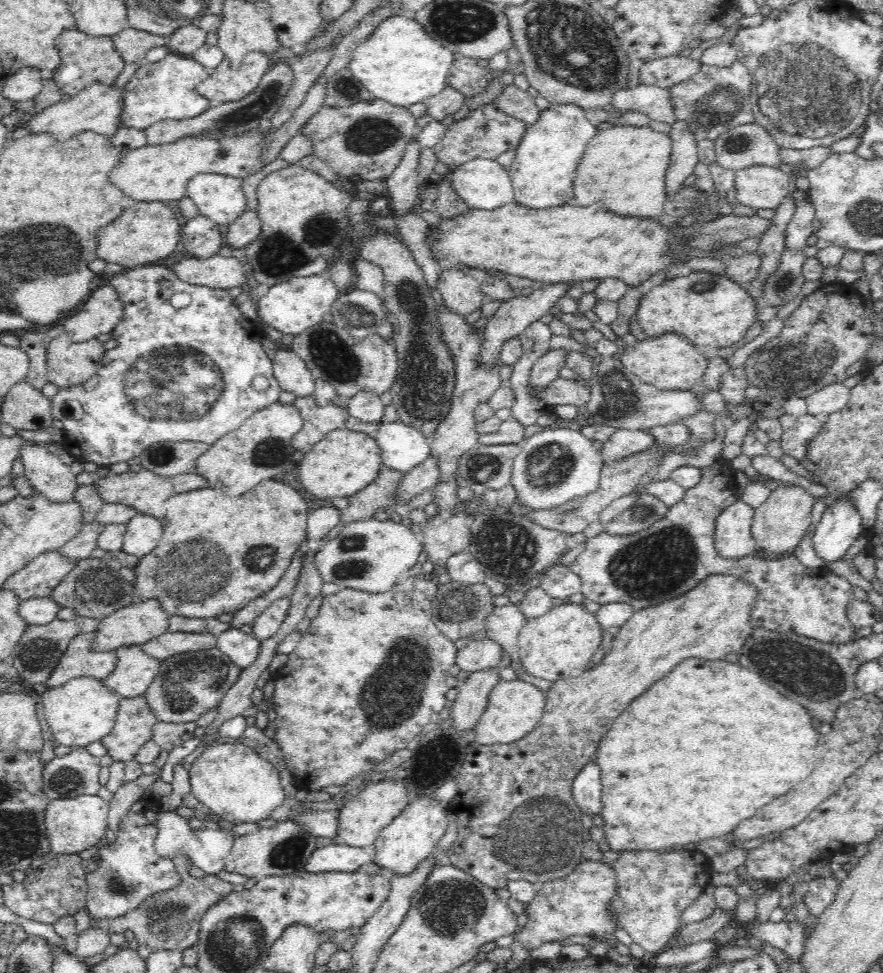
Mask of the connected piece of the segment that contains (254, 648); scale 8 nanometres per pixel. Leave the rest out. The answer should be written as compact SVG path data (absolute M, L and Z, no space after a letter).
M237 628L228 629L217 637L217 648L242 670L256 662L261 646L261 641L253 634L246 634Z

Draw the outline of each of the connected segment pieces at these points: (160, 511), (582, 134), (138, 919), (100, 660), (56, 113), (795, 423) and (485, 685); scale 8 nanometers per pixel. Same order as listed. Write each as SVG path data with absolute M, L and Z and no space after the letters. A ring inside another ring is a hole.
M144 468L138 472L128 471L122 474L110 472L106 477L97 480L96 485L98 485L98 493L104 502L130 505L139 513L149 514L161 520L165 515L165 502L168 498L207 486L204 477L198 475L194 470L175 477L163 477Z
M574 103L551 104L550 108L539 112L538 120L526 128L526 132L516 150L516 158L509 168L509 176L514 188L514 202L530 209L560 206L574 199L575 173L584 157L586 143L597 133L586 119L585 110Z
M176 856L173 859L181 881L170 890L150 896L147 902L142 902L134 910L129 910L124 916L104 918L91 921L90 927L102 928L108 934L124 933L126 930L134 933L139 944L146 944L156 950L184 950L196 944L199 937L203 914L219 900L233 891L234 885L222 881L214 873L206 873L203 877L192 877L189 870L191 862L187 856Z
M98 631L78 634L69 643L58 667L42 689L58 688L74 680L90 676L104 681L118 665L118 656L114 650L98 651L93 645Z
M98 81L91 82L78 94L66 96L60 102L45 108L41 113L35 114L24 128L31 129L30 134L50 133L54 139L60 142L84 131L94 131L111 139L123 126L121 119L122 98L124 98L124 87L118 88L113 84L104 85Z
M811 414L802 416L782 415L780 418L783 426L781 446L777 452L794 456L796 460L806 460L809 443L822 430L824 417Z
M499 666L493 670L477 671L470 673L468 680L459 684L458 696L456 696L454 706L452 706L451 709L450 717L452 717L453 720L452 728L459 730L460 732L470 730L470 728L475 728L478 721L480 721L480 718L482 718L482 714L486 711L490 691L494 686L498 685L498 682L501 682L499 673Z

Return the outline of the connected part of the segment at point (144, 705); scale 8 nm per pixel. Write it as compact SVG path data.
M144 695L138 698L121 698L114 728L101 741L108 749L108 755L114 760L128 762L152 738L152 726L157 722Z

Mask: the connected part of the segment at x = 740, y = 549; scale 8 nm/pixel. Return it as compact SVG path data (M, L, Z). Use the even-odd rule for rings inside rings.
M737 500L727 506L716 518L715 547L722 558L744 558L757 553L752 536L754 508Z

